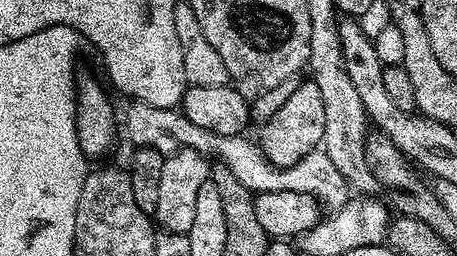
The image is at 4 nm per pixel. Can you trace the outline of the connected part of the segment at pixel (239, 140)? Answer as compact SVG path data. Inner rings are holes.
M132 101L128 103L125 112L125 134L132 143L132 147L151 148L164 156L179 152L182 148L197 150L202 156L214 158L222 162L252 194L272 192L273 190L295 190L297 194L309 194L319 201L324 209L334 210L342 208L349 199L349 185L347 179L333 166L329 154L322 150L316 150L305 154L301 162L297 162L288 168L279 168L269 158L265 158L263 149L254 139L246 140L246 135L218 136L209 130L201 130L201 126L193 126L189 118L179 108L163 108L151 106L149 103Z

